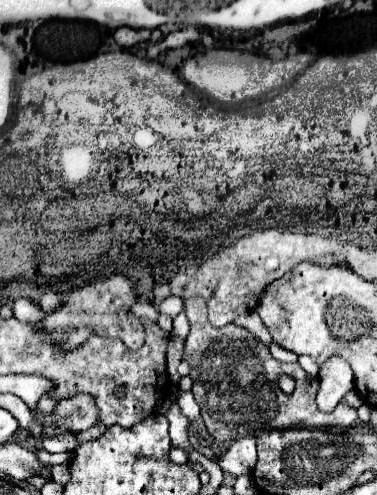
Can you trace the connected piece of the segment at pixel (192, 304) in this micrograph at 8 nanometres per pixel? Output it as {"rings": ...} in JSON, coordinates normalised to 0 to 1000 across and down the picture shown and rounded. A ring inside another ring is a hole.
{"rings":[[[496,602],[491,634],[507,655],[507,671],[491,687],[491,723],[507,735],[512,796],[533,820],[549,873],[570,889],[602,893],[671,881],[692,873],[692,865],[931,865],[947,853],[947,828],[915,812],[899,812],[883,832],[851,832],[836,816],[846,784],[841,764],[825,764],[793,735],[735,731],[714,703],[676,687],[650,663],[629,655],[565,663],[549,646],[538,602]],[[745,756],[782,764],[782,792],[772,800],[735,784],[735,764]]]}

